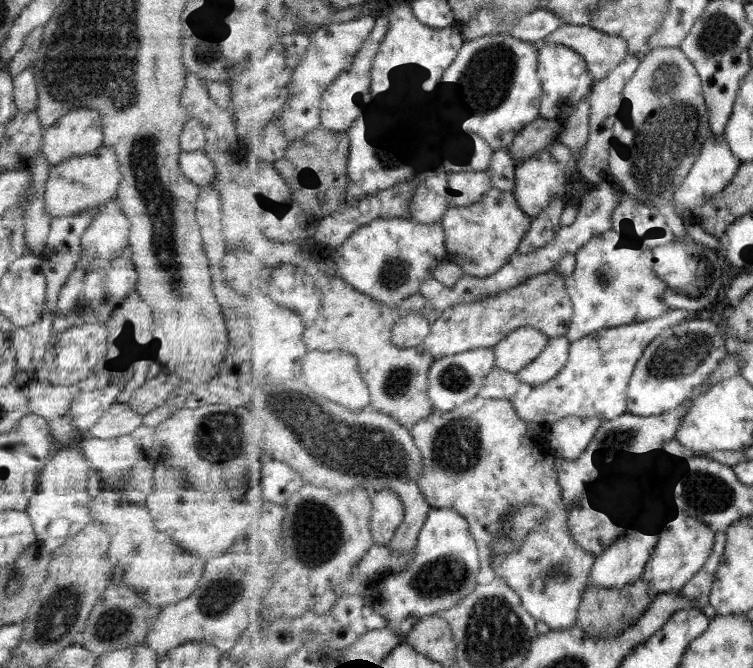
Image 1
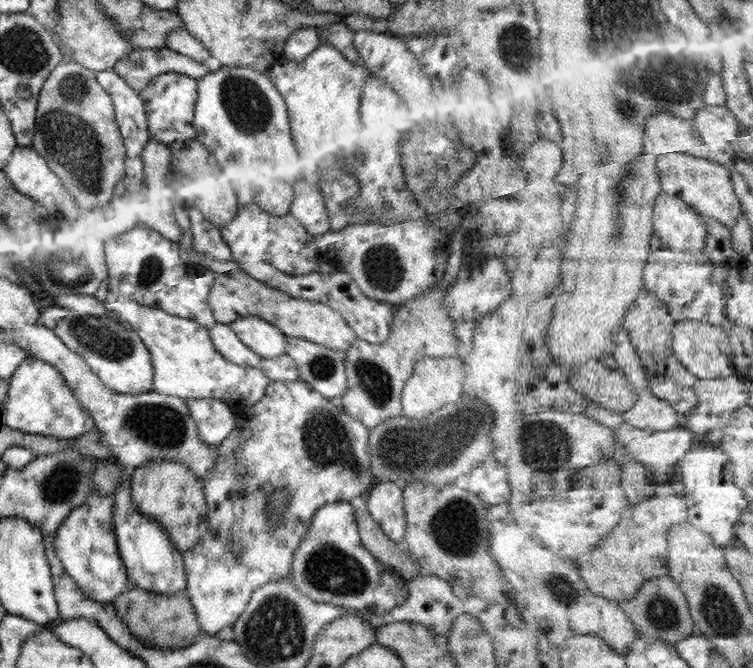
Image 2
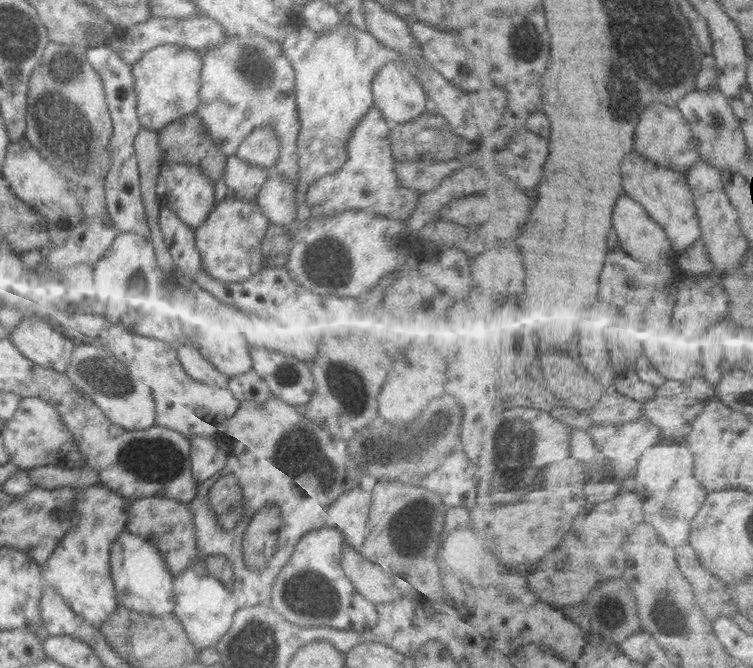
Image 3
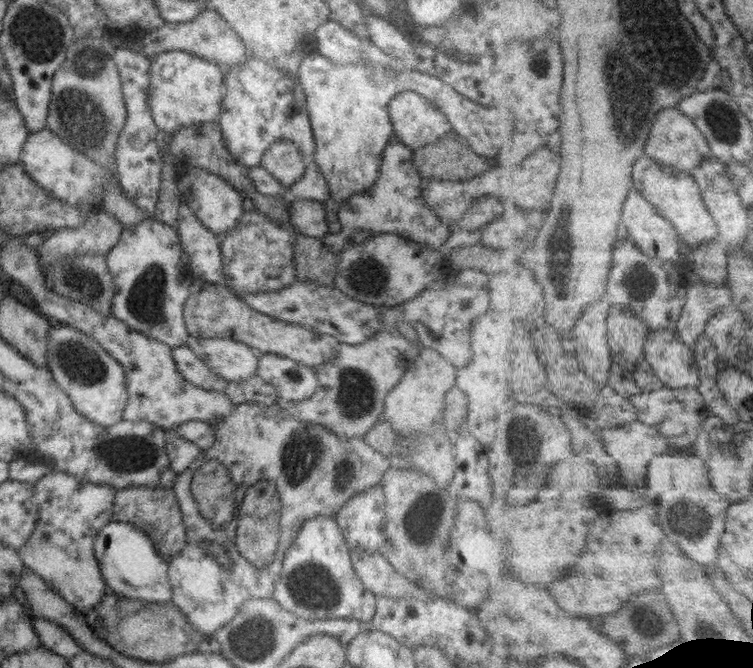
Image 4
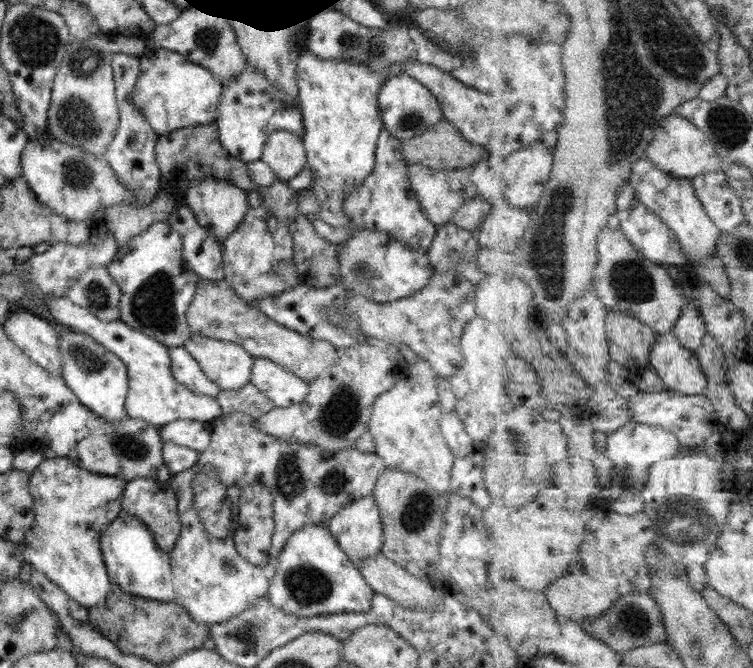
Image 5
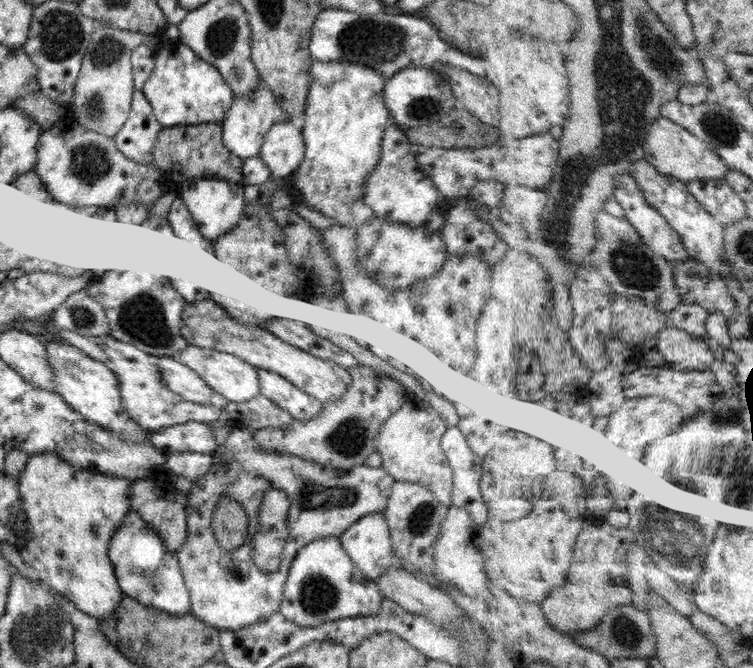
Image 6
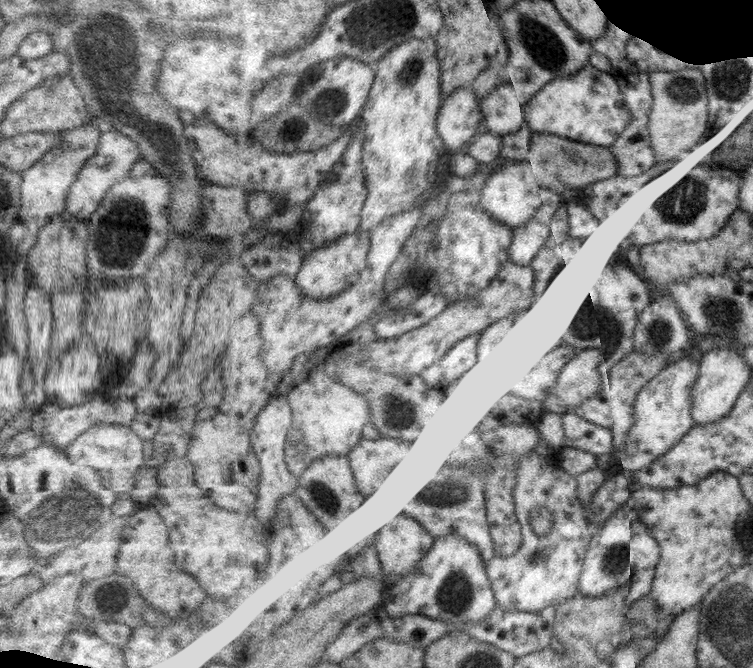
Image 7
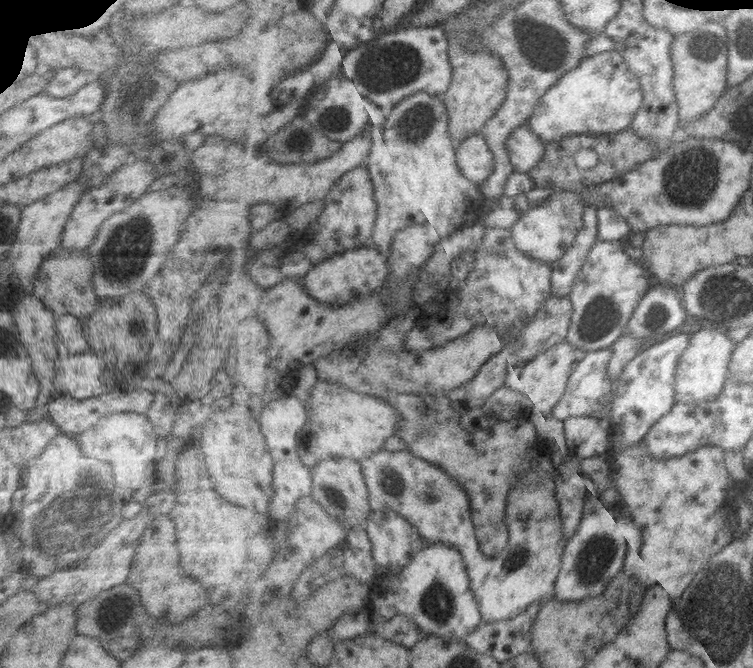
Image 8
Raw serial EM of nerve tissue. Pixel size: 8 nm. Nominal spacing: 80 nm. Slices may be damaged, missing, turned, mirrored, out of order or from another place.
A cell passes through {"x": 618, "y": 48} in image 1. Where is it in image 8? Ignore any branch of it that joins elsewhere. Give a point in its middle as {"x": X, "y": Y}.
{"x": 538, "y": 49}

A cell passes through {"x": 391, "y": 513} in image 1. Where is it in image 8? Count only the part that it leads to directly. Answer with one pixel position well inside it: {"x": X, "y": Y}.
{"x": 394, "y": 540}

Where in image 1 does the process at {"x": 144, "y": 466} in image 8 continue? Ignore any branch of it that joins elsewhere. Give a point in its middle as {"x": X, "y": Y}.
{"x": 111, "y": 456}

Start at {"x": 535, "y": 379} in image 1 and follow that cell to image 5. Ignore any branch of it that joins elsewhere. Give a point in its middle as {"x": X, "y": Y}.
{"x": 186, "y": 371}

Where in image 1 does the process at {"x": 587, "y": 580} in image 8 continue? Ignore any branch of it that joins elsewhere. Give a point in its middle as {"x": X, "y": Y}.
{"x": 625, "y": 562}

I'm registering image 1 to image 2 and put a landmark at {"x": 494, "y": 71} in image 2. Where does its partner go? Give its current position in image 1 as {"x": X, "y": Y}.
{"x": 232, "y": 74}

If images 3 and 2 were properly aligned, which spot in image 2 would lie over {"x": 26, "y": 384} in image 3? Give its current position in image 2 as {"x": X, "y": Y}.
{"x": 22, "y": 343}

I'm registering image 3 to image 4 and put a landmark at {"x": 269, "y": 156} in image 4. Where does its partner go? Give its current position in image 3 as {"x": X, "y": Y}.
{"x": 247, "y": 143}

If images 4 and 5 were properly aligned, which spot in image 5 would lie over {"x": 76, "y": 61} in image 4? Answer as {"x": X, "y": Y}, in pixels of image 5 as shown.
{"x": 74, "y": 66}

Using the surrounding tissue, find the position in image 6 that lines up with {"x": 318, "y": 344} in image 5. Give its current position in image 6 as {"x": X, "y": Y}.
{"x": 327, "y": 359}

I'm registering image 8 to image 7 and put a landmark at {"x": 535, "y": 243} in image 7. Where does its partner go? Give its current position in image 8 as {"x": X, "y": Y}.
{"x": 572, "y": 272}

